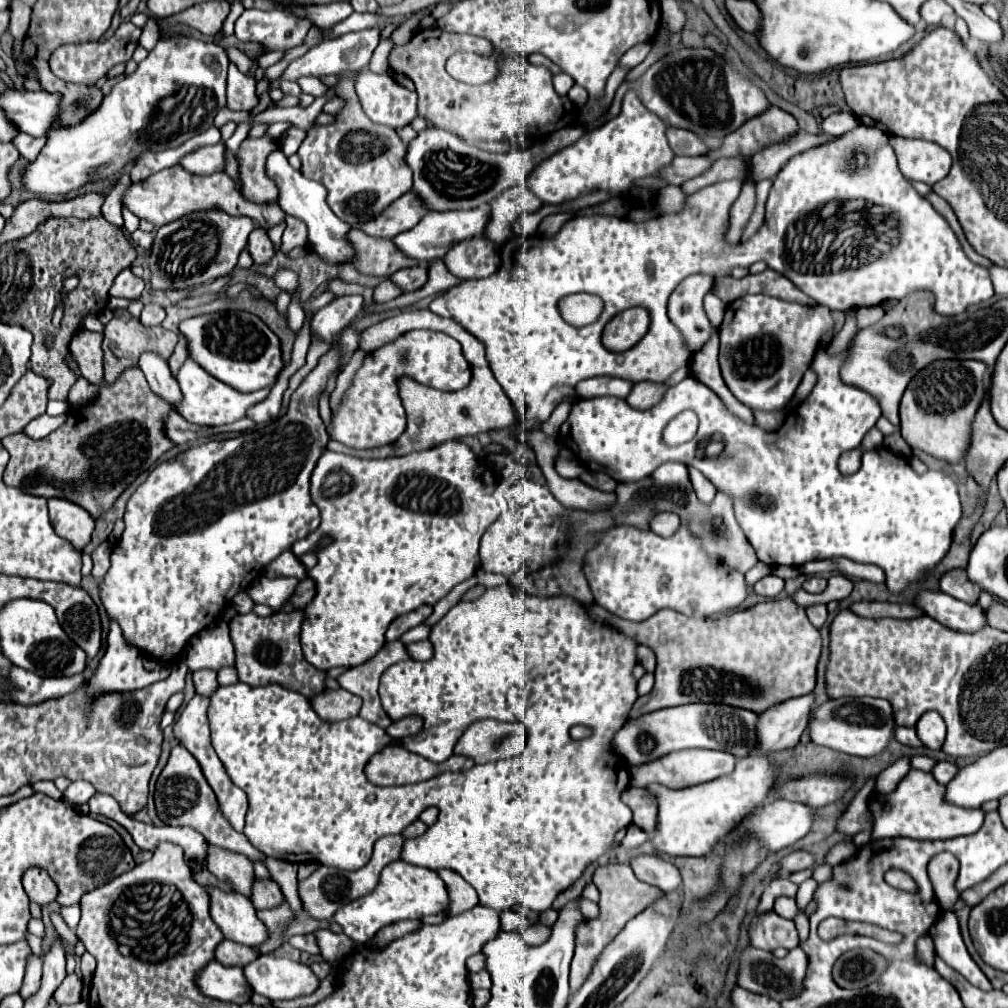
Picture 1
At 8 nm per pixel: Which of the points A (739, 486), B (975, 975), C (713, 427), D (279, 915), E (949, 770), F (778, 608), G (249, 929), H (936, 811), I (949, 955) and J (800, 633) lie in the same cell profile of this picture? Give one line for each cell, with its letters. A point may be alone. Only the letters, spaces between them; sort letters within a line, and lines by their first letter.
A C
B I
D
E
F J
G
H

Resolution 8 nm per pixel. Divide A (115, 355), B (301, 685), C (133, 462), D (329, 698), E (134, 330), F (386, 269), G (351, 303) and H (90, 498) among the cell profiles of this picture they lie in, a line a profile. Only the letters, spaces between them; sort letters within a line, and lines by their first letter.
A E
B
C H
D
F
G

